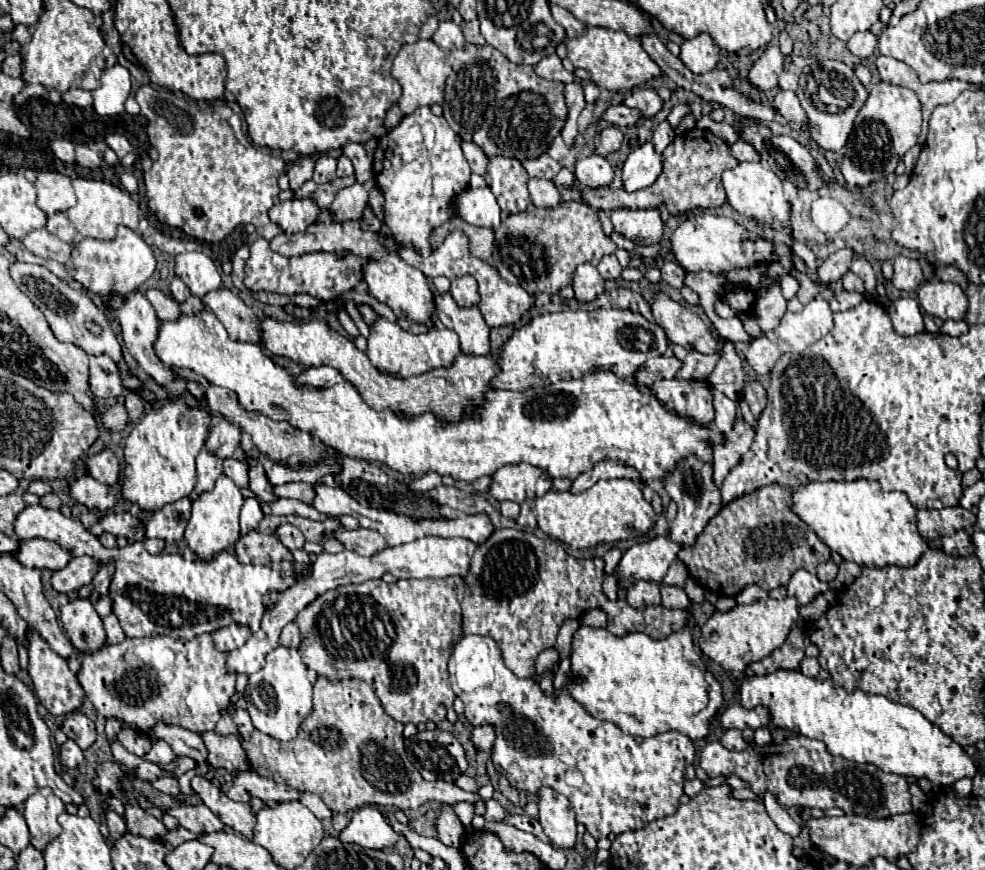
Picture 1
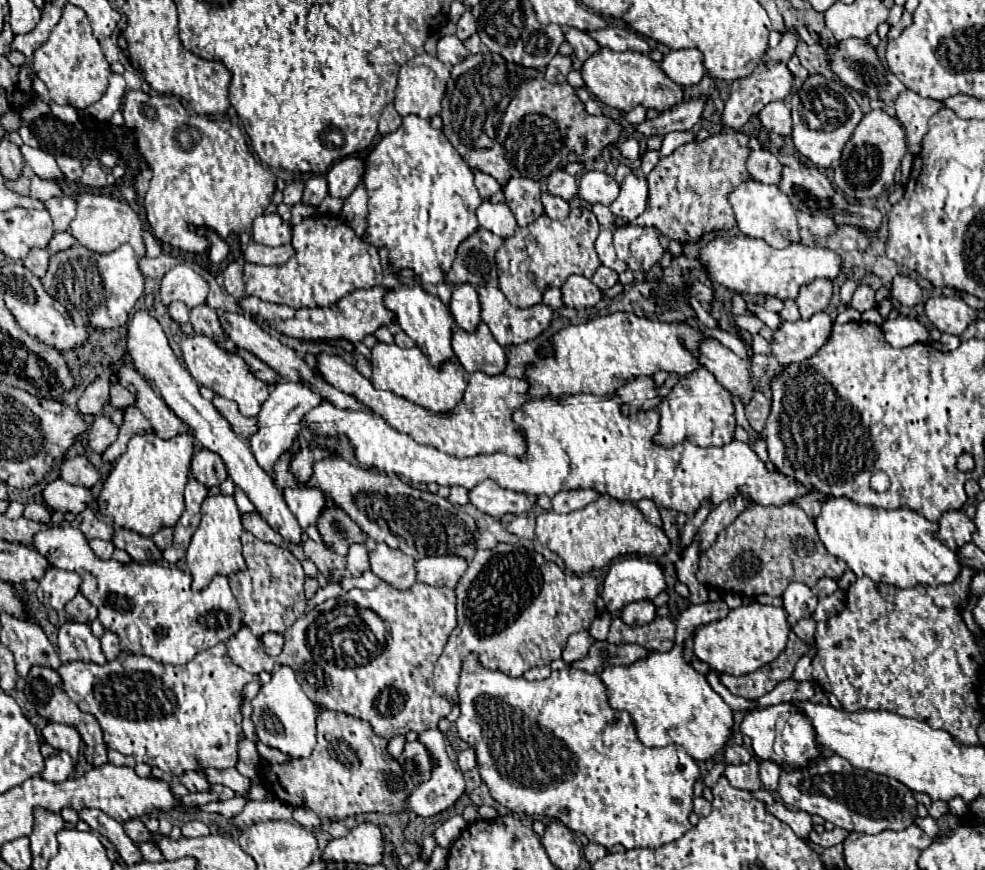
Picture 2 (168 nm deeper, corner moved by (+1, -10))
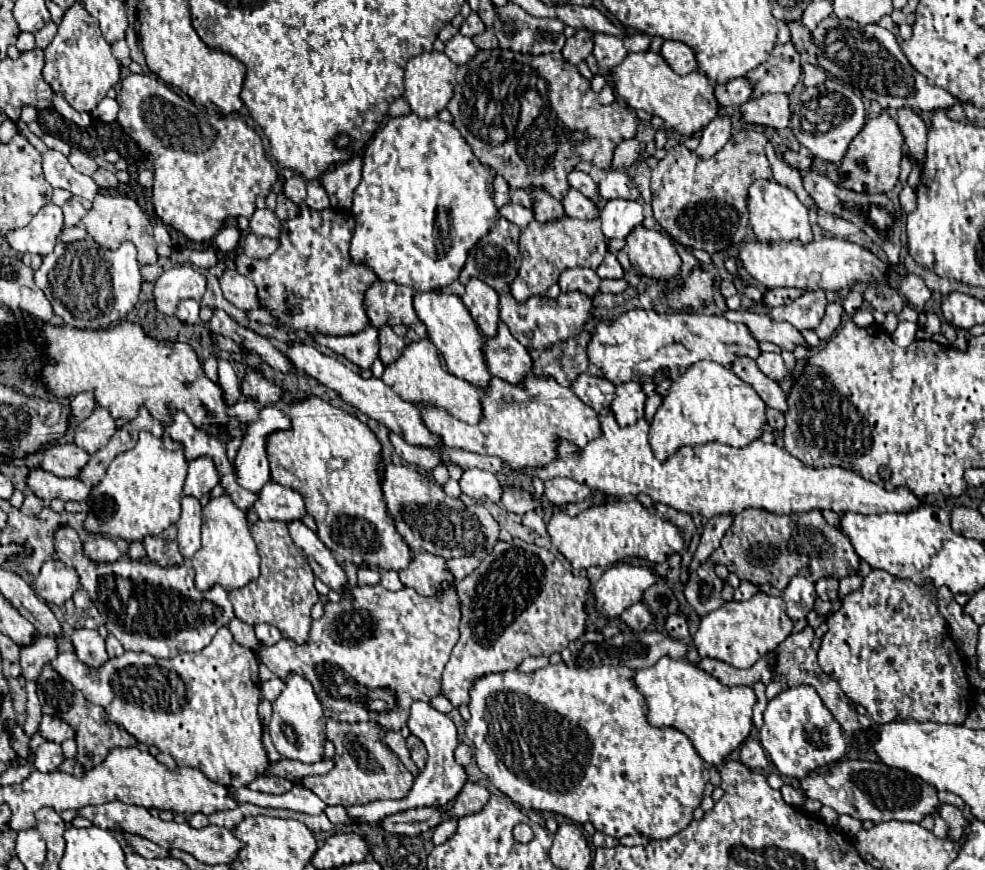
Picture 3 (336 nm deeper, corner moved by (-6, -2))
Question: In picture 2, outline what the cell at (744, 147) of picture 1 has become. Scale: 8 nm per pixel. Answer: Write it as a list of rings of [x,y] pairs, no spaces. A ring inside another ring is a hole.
[[[768,150],[750,152],[746,168],[754,180],[764,182],[764,184],[778,184],[778,176],[782,172],[782,164]]]

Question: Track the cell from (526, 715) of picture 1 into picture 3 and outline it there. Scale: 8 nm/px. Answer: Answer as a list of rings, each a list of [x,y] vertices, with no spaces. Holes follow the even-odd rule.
[[[559,662],[555,666],[545,666],[533,674],[523,674],[519,670],[511,670],[511,672],[503,672],[503,674],[483,676],[471,688],[471,702],[469,702],[471,720],[467,722],[467,728],[465,728],[467,738],[471,738],[475,744],[475,760],[477,760],[479,770],[483,774],[487,774],[489,780],[503,794],[507,794],[515,804],[519,804],[523,808],[533,808],[539,812],[557,812],[577,824],[591,822],[595,826],[595,830],[601,830],[613,838],[621,838],[627,834],[635,836],[639,832],[647,834],[649,838],[669,838],[669,836],[681,832],[693,820],[693,810],[701,804],[703,788],[709,782],[709,772],[707,772],[707,766],[701,760],[701,756],[695,752],[691,740],[683,732],[679,732],[677,728],[671,728],[671,726],[655,728],[647,722],[647,702],[645,702],[643,694],[637,690],[637,686],[633,682],[633,674],[635,674],[635,670],[625,668],[625,666],[601,666],[601,668],[583,670],[583,668],[569,668],[563,662]]]

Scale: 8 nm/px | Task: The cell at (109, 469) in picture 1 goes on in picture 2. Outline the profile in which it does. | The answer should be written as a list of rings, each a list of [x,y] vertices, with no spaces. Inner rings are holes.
[[[86,456],[68,458],[60,466],[60,474],[66,482],[78,484],[78,486],[84,486],[84,488],[92,488],[100,480],[100,472],[90,464],[90,460]]]

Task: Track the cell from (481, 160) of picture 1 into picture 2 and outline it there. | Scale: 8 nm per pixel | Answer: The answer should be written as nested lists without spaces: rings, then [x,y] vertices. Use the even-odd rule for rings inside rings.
[[[474,170],[474,184],[482,198],[490,198],[494,192],[500,190],[500,184],[492,176],[486,176],[484,172],[478,172],[478,170]]]

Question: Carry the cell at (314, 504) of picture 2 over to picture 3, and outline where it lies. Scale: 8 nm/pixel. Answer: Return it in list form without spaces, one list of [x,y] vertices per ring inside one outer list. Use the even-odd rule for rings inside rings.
[[[267,482],[259,494],[255,504],[247,510],[247,524],[253,526],[255,522],[263,520],[281,520],[291,522],[305,516],[305,506],[299,492],[293,492],[281,484]]]

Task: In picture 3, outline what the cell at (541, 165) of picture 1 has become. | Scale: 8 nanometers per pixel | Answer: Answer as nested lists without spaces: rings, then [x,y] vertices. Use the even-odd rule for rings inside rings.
[[[573,170],[573,172],[569,174],[569,184],[571,184],[571,188],[579,190],[579,192],[585,194],[587,198],[595,198],[595,196],[597,196],[597,184],[595,184],[595,182],[591,180],[591,176],[585,174],[585,172]]]

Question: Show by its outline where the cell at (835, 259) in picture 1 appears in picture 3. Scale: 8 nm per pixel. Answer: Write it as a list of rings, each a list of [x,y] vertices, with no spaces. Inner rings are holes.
[[[823,290],[805,292],[801,298],[787,306],[777,306],[769,312],[773,320],[791,322],[797,330],[815,330],[825,314],[827,298]]]

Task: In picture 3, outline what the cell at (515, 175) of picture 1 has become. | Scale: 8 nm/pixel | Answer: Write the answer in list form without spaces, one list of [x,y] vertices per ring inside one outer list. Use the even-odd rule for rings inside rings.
[[[533,188],[531,190],[533,198],[535,198],[535,204],[533,204],[533,212],[535,212],[535,220],[545,224],[545,222],[555,222],[559,218],[565,216],[563,212],[563,206],[559,200],[555,200],[553,196],[549,196],[547,192],[541,192],[539,188]]]

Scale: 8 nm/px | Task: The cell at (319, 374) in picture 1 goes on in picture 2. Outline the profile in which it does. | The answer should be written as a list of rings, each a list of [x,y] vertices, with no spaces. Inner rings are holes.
[[[280,380],[276,384],[276,388],[272,390],[270,398],[266,400],[266,404],[262,404],[262,410],[258,414],[258,432],[248,440],[250,450],[256,456],[256,462],[268,474],[272,474],[272,466],[282,456],[282,452],[290,450],[294,438],[300,432],[300,420],[302,420],[302,416],[306,412],[310,412],[312,408],[316,408],[320,402],[322,402],[322,396],[318,392],[310,390],[310,386],[306,386],[304,382]]]

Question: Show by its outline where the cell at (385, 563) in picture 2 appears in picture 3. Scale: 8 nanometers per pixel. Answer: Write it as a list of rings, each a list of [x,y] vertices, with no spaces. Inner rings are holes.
[[[417,552],[409,568],[399,572],[399,578],[419,596],[437,596],[443,582],[449,582],[451,586],[455,584],[455,578],[447,568],[445,558],[429,552]]]

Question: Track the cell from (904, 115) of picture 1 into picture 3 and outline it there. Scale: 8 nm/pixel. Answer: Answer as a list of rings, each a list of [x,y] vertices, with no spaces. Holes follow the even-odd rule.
[[[883,112],[881,116],[869,120],[863,126],[863,130],[851,140],[849,150],[839,166],[841,186],[865,194],[883,194],[893,190],[893,186],[899,180],[899,162],[903,156],[901,146],[903,146],[903,134],[889,112]]]

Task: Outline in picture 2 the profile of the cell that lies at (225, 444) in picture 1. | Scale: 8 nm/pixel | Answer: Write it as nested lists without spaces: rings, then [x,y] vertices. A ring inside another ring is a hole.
[[[202,448],[198,454],[194,454],[190,474],[192,474],[198,482],[206,484],[208,488],[220,486],[220,484],[226,480],[226,476],[228,476],[226,464],[222,462],[222,458],[220,458],[218,454],[210,452],[210,450],[204,450],[204,448]]]

